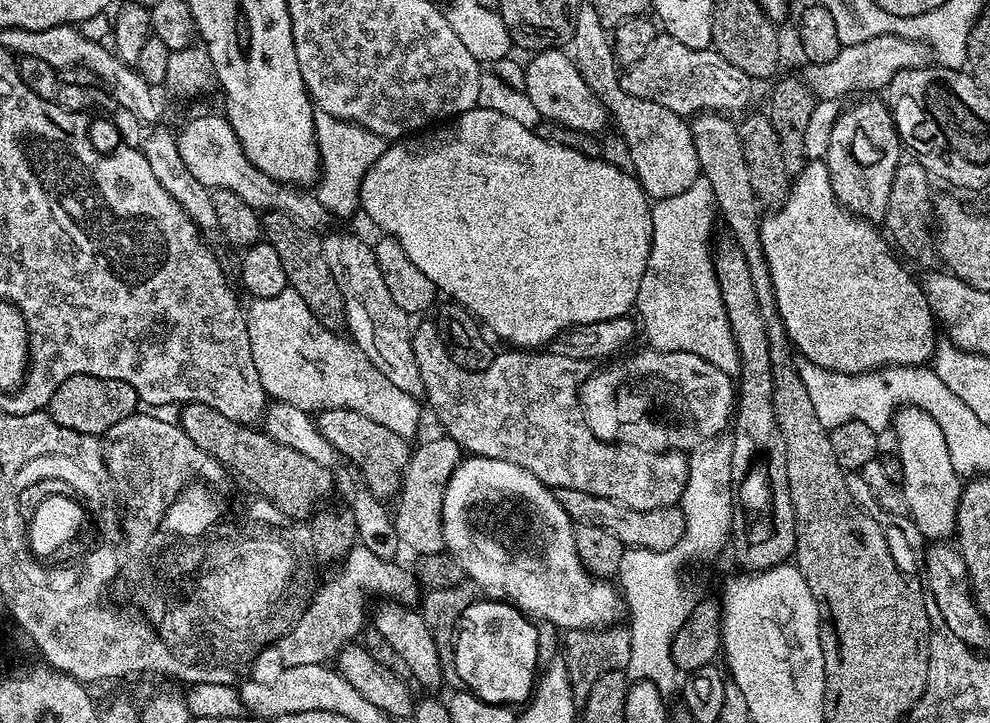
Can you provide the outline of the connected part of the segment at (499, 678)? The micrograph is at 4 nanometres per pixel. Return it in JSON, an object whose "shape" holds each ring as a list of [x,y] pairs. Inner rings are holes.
{"shape":[[[478,598],[468,606],[460,616],[453,643],[452,668],[465,683],[463,685],[488,704],[518,706],[525,703],[534,690],[539,669],[538,632],[535,626],[537,627],[529,617],[508,601]]]}

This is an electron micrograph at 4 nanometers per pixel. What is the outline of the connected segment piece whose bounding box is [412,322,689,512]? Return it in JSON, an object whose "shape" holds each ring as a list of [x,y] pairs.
{"shape":[[[432,322],[415,325],[412,349],[422,374],[426,404],[428,400],[429,406],[436,411],[444,427],[441,429],[467,453],[522,466],[553,490],[582,490],[588,496],[615,500],[639,512],[679,505],[688,481],[689,457],[685,453],[652,452],[634,444],[599,440],[584,421],[580,386],[590,374],[589,361],[575,360],[555,350],[508,350],[512,352],[501,351],[486,370],[471,372],[454,362]]]}

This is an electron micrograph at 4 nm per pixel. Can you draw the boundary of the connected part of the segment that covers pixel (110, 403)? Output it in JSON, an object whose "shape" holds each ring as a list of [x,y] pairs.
{"shape":[[[78,374],[66,378],[66,382],[62,382],[58,390],[54,390],[54,398],[50,398],[46,411],[54,418],[54,422],[58,422],[58,426],[66,426],[66,430],[78,430],[82,434],[100,438],[110,430],[110,426],[115,426],[118,422],[122,422],[122,418],[132,416],[138,411],[138,397],[134,386],[130,386],[130,382]]]}

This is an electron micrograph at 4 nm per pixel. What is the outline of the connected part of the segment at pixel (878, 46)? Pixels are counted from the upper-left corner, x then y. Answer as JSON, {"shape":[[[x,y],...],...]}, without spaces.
{"shape":[[[882,34],[878,38],[870,38],[866,42],[845,44],[840,53],[830,62],[808,64],[802,79],[812,90],[813,96],[821,100],[840,100],[851,92],[866,94],[870,88],[887,89],[888,83],[901,70],[918,70],[931,68],[934,64],[932,48],[921,40],[902,38],[894,34]]]}

